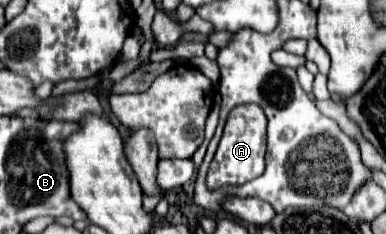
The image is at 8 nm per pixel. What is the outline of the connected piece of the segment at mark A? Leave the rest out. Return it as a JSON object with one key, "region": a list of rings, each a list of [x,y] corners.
{"region":[[[239,105],[229,113],[223,137],[209,167],[207,187],[217,189],[223,185],[243,185],[265,171],[265,123],[267,119],[259,105]]]}

